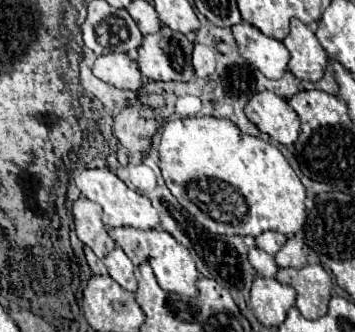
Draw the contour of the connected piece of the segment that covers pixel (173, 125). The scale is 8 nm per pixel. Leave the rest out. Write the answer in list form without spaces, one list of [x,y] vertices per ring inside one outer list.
[[[185,117],[167,121],[161,133],[159,159],[159,167],[169,191],[211,233],[257,237],[265,231],[295,235],[303,229],[303,223],[307,219],[305,187],[283,157],[283,153],[275,145],[259,137],[243,135],[227,119]]]

